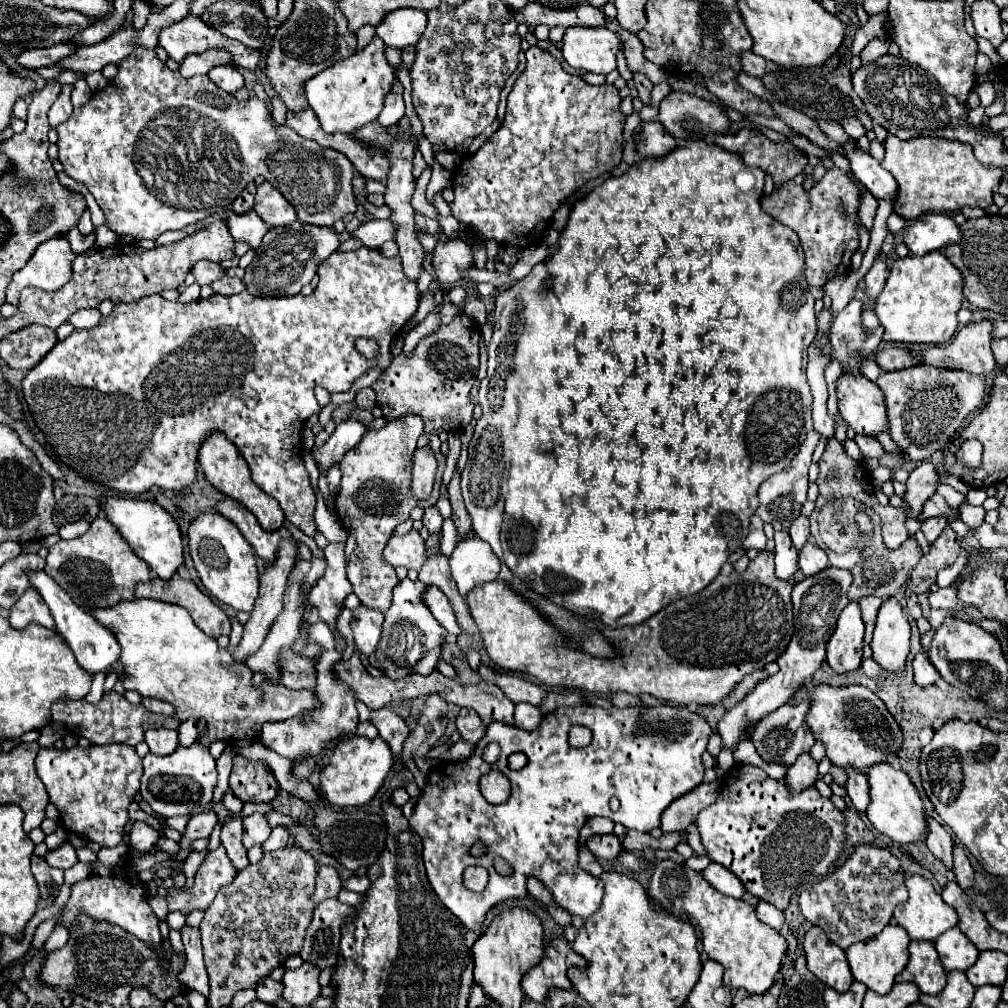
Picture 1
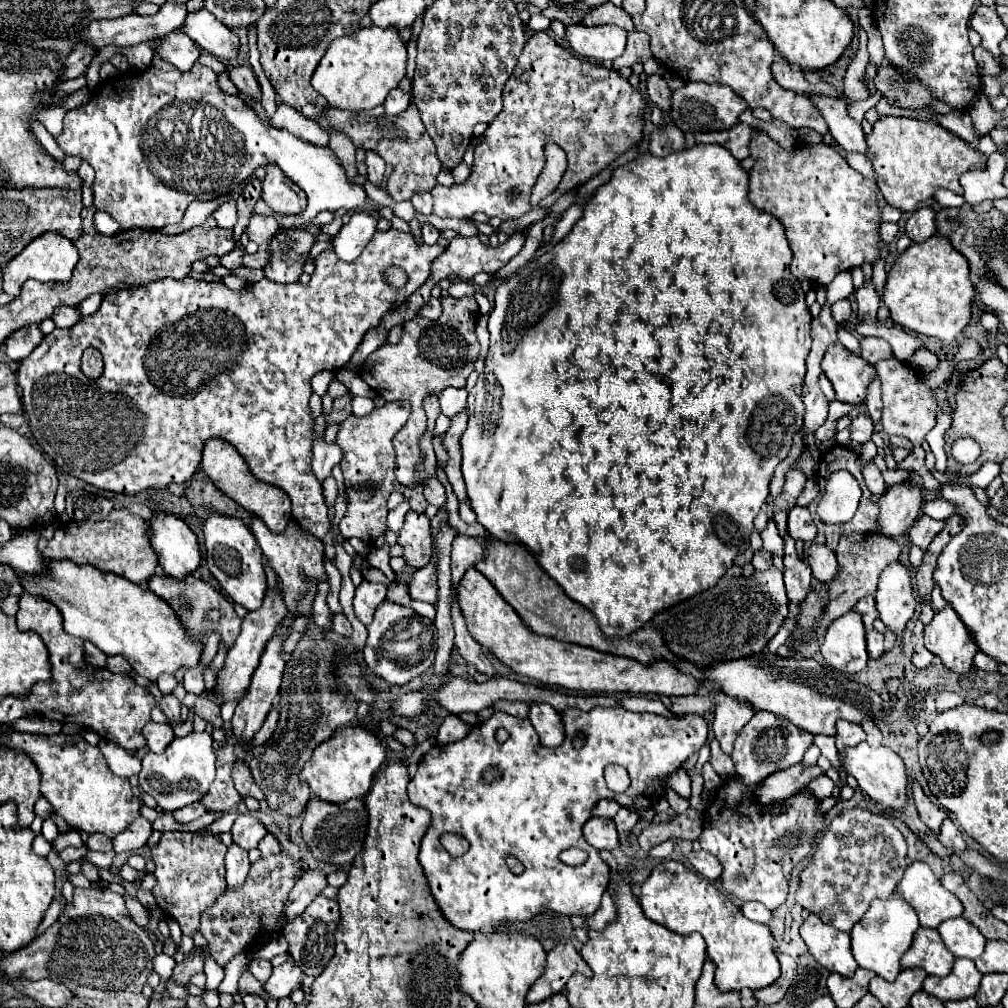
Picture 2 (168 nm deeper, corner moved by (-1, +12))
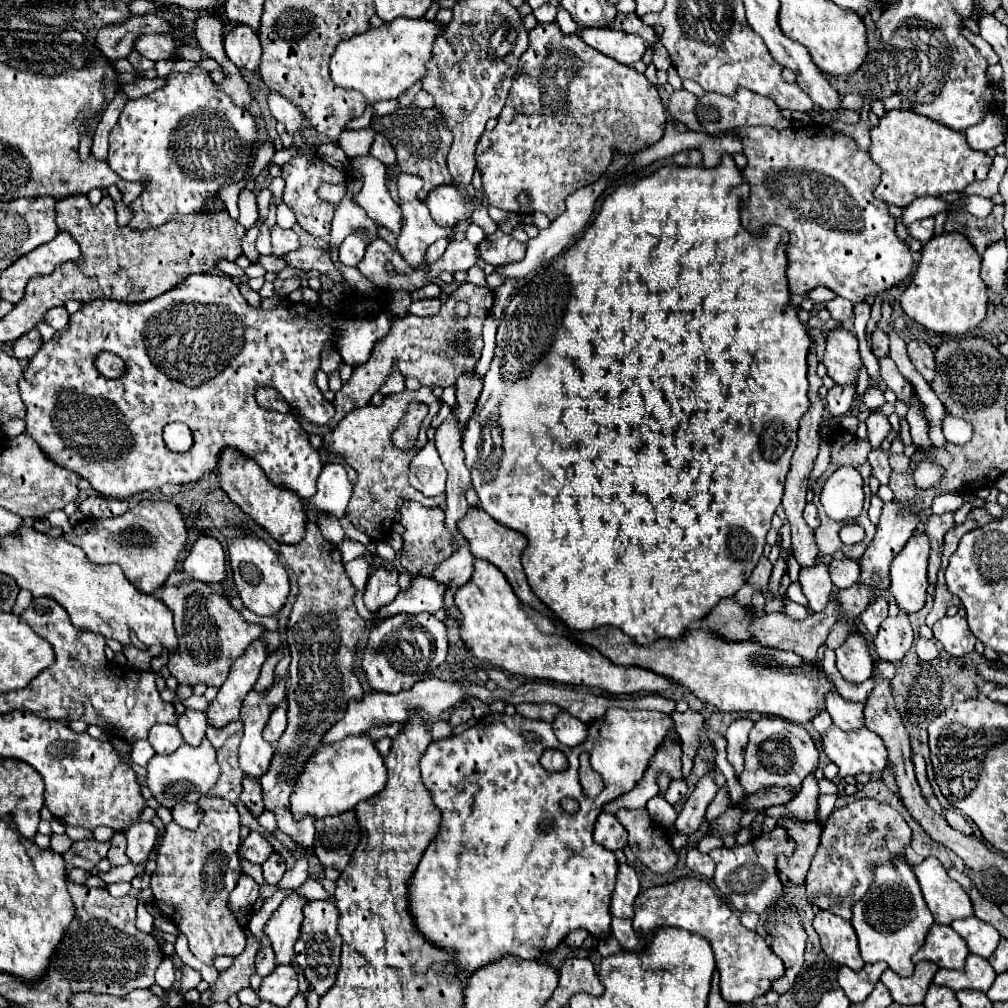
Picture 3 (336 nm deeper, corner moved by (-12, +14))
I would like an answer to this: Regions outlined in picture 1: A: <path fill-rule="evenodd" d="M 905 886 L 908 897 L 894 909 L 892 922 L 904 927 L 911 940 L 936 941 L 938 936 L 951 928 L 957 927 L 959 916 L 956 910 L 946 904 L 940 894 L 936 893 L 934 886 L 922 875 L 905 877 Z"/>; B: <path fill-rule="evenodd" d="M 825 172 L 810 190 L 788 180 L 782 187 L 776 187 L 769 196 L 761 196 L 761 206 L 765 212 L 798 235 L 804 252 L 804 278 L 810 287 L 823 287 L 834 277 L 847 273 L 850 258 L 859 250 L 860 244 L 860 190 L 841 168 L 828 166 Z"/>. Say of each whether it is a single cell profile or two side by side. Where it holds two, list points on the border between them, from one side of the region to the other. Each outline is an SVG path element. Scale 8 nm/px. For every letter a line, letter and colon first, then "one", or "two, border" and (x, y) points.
A: one
B: one

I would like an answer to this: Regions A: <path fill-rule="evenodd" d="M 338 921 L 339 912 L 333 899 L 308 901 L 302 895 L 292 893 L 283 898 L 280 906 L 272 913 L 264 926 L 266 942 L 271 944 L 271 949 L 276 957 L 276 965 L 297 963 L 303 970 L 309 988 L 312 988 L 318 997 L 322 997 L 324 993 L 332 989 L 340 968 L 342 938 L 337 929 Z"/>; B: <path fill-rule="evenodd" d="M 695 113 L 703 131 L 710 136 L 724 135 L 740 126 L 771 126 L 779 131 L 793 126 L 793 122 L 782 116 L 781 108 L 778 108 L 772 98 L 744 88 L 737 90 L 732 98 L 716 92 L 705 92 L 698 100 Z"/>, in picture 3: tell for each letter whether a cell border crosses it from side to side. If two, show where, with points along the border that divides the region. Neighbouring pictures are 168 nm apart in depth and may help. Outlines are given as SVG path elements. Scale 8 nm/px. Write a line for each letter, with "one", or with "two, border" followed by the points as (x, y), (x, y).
A: two, border (308, 901), (302, 908), (303, 918), (299, 928), (299, 935), (293, 946), (294, 961)
B: one

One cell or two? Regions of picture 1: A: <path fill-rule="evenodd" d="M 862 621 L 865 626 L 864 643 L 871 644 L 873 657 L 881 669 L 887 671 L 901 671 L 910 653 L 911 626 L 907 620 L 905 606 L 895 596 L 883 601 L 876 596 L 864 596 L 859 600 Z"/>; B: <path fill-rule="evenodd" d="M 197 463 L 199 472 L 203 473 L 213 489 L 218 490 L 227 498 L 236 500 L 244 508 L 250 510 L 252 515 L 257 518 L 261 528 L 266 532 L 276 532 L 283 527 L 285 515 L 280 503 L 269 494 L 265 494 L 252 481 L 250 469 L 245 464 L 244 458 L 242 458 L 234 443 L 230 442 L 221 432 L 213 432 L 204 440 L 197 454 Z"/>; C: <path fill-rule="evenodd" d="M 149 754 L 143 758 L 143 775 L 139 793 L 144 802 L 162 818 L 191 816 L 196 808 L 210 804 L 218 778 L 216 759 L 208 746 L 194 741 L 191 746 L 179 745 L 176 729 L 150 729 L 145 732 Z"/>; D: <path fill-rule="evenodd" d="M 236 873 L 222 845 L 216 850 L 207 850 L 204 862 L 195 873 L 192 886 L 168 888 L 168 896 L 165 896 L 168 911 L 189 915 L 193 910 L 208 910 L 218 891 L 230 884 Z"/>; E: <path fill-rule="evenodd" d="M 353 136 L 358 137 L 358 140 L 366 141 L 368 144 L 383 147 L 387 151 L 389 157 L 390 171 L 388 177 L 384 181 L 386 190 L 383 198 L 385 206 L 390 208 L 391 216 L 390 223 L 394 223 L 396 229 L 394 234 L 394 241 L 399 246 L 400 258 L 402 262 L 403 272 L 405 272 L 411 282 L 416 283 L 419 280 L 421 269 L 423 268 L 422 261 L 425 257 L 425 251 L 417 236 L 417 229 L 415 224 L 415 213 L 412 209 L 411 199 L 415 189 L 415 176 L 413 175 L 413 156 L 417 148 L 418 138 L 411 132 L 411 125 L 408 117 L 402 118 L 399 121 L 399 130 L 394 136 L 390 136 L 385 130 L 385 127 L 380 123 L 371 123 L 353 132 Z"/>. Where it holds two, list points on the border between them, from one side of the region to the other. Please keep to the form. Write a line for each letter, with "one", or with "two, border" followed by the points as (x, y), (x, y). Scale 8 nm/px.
A: two, border (883, 601), (875, 615), (871, 643)
B: one
C: two, border (179, 745), (168, 755), (150, 753)
D: one
E: one

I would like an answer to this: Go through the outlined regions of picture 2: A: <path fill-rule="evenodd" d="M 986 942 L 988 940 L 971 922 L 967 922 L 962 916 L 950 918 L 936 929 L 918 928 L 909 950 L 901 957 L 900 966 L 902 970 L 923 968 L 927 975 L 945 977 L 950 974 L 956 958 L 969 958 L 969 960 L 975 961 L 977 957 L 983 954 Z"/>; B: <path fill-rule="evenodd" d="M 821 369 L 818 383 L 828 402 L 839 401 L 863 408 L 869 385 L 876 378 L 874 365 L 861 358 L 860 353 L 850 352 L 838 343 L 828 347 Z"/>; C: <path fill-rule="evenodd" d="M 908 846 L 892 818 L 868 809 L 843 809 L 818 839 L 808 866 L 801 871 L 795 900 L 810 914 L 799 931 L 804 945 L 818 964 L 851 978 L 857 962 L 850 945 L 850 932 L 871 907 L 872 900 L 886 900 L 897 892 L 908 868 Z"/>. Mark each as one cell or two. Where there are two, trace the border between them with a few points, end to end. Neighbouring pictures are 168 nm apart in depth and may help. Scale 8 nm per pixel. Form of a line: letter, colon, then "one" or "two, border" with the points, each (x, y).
A: two, border (936, 929), (944, 946), (955, 958)
B: two, border (822, 373), (832, 385), (836, 400)
C: two, border (810, 913), (815, 913), (825, 923), (849, 933)

